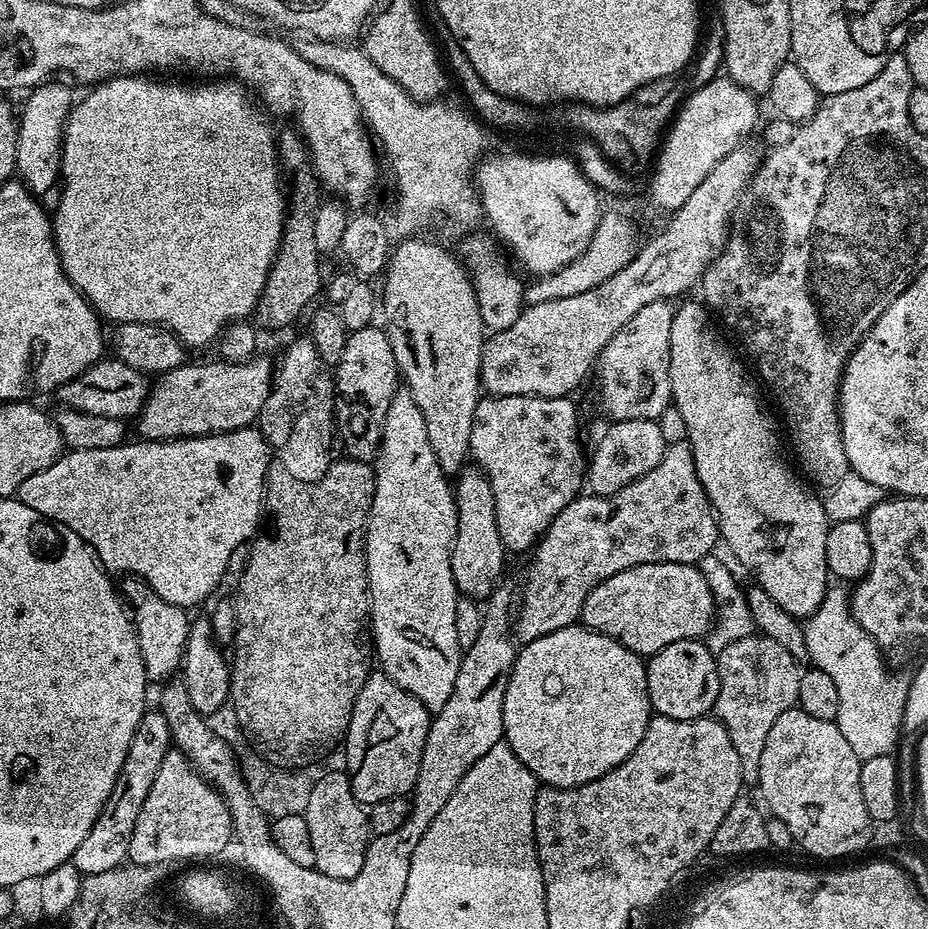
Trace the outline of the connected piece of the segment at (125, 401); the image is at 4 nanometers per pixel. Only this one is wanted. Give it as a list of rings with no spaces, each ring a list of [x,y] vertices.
[[[102,358],[97,364],[92,364],[85,372],[78,374],[78,378],[57,388],[54,396],[61,400],[61,405],[79,412],[128,422],[139,417],[148,401],[149,391],[150,380],[145,373],[126,366],[121,360]]]

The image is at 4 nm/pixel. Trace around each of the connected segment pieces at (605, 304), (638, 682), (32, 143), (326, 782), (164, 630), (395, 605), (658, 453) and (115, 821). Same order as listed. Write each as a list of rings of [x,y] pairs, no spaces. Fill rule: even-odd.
[[[741,146],[733,150],[730,154],[726,154],[726,158],[722,158],[722,162],[718,162],[718,166],[714,166],[714,170],[710,170],[710,174],[706,174],[706,178],[702,182],[702,186],[698,186],[698,190],[694,190],[694,194],[690,194],[690,198],[686,198],[686,202],[681,206],[681,208],[677,208],[675,212],[671,213],[670,219],[672,220],[669,222],[668,225],[665,226],[664,229],[661,230],[660,233],[657,234],[656,237],[653,238],[652,241],[649,242],[648,245],[641,247],[639,251],[637,251],[636,255],[632,257],[632,260],[629,262],[626,267],[622,270],[618,270],[618,274],[614,274],[610,278],[606,278],[606,282],[602,282],[598,286],[594,286],[590,290],[586,290],[582,294],[574,294],[570,298],[554,298],[554,302],[540,302],[538,304],[531,304],[528,307],[525,307],[523,311],[521,311],[520,317],[514,322],[514,326],[510,326],[509,328],[504,328],[502,331],[489,335],[487,337],[485,346],[484,346],[484,353],[482,354],[482,362],[480,363],[480,383],[482,385],[483,391],[487,393],[489,396],[541,396],[542,398],[558,398],[559,396],[567,396],[571,397],[573,395],[572,391],[575,390],[576,387],[579,386],[580,383],[583,382],[587,376],[590,376],[590,373],[596,367],[596,361],[600,358],[600,351],[610,342],[610,338],[614,338],[614,334],[618,334],[618,330],[622,330],[622,326],[626,326],[626,322],[630,322],[630,318],[634,318],[634,314],[638,314],[638,310],[642,310],[642,306],[650,306],[650,302],[658,302],[659,300],[663,300],[665,302],[671,301],[673,298],[671,296],[680,296],[683,297],[685,294],[683,292],[688,292],[691,288],[695,289],[697,285],[700,283],[700,279],[704,277],[704,271],[708,269],[709,264],[712,263],[713,260],[716,259],[717,256],[720,255],[729,235],[730,235],[730,221],[733,219],[734,213],[732,211],[737,211],[738,208],[738,200],[736,204],[736,196],[743,197],[745,195],[746,189],[752,183],[752,177],[756,175],[756,169],[758,167],[758,152],[756,156],[756,152],[752,148],[748,148],[749,146]]]
[[[579,622],[566,626],[562,630],[554,630],[554,634],[546,634],[537,640],[529,640],[517,651],[516,660],[512,663],[512,673],[506,686],[506,698],[502,710],[504,740],[514,750],[516,757],[533,772],[541,785],[550,788],[577,788],[586,782],[594,782],[594,778],[602,778],[602,774],[606,774],[622,762],[626,762],[626,758],[630,758],[630,754],[634,754],[634,750],[638,750],[638,742],[642,742],[642,738],[646,734],[648,722],[654,715],[652,703],[648,697],[647,673],[645,661],[637,652],[631,652],[613,636],[595,632],[592,628],[585,628]]]
[[[45,82],[37,84],[27,93],[28,101],[18,112],[18,146],[16,147],[16,172],[29,192],[37,198],[57,187],[60,174],[60,146],[64,142],[64,125],[68,123],[74,107],[74,96],[64,84]]]
[[[347,771],[328,773],[315,782],[310,802],[303,813],[310,826],[310,843],[314,846],[316,871],[326,878],[349,880],[362,870],[362,858],[368,849],[370,829],[365,805],[354,798]]]
[[[128,574],[121,580],[124,581],[119,581],[118,588],[123,599],[130,605],[130,615],[138,638],[138,650],[142,654],[142,662],[148,679],[152,682],[156,682],[156,680],[167,681],[173,677],[170,675],[175,670],[177,673],[184,659],[184,647],[188,641],[190,627],[189,613],[183,608],[166,602],[166,598],[158,595],[139,576]]]
[[[397,387],[394,398],[390,404],[390,410],[386,412],[384,430],[380,435],[380,452],[374,461],[376,474],[376,493],[372,504],[368,508],[368,527],[364,529],[364,561],[366,562],[366,574],[368,575],[368,599],[370,601],[370,636],[374,641],[374,656],[380,659],[379,667],[402,690],[406,690],[418,702],[422,702],[429,713],[439,712],[442,706],[446,706],[446,698],[454,690],[454,678],[458,678],[462,649],[458,642],[458,633],[454,630],[454,606],[458,599],[454,574],[450,570],[450,558],[452,557],[452,544],[456,541],[456,498],[453,485],[449,477],[445,476],[442,466],[438,466],[438,458],[434,458],[434,449],[430,446],[430,437],[426,434],[426,418],[418,410],[418,402],[410,394],[408,387]]]
[[[634,418],[633,420],[613,420],[611,423],[607,425],[609,428],[605,430],[604,437],[601,438],[600,441],[596,444],[596,449],[593,450],[592,456],[590,452],[590,459],[587,461],[586,464],[586,484],[589,488],[591,495],[594,496],[612,496],[618,490],[622,490],[628,485],[630,482],[634,482],[638,478],[642,478],[642,474],[646,474],[650,470],[654,470],[654,466],[658,466],[658,462],[662,462],[662,458],[664,457],[664,450],[665,450],[665,442],[662,438],[662,430],[660,429],[659,423],[654,420],[643,420],[642,418]]]
[[[158,710],[145,711],[142,722],[138,722],[138,730],[134,730],[134,738],[130,738],[126,762],[122,762],[118,782],[114,782],[114,790],[110,790],[110,798],[106,798],[102,814],[98,814],[94,826],[90,826],[90,834],[82,838],[78,850],[74,850],[72,855],[70,862],[80,871],[81,877],[114,870],[128,860],[130,838],[134,834],[134,825],[138,823],[138,814],[146,803],[146,794],[150,794],[150,786],[154,786],[162,758],[166,758],[171,744],[172,735],[164,715]]]

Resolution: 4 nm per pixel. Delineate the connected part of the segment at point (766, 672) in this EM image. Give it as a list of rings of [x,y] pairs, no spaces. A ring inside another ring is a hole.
[[[753,634],[722,649],[716,669],[720,675],[720,689],[714,709],[715,719],[724,723],[730,742],[734,742],[734,750],[738,750],[743,783],[755,785],[770,726],[778,722],[783,712],[797,707],[801,665],[774,638]]]

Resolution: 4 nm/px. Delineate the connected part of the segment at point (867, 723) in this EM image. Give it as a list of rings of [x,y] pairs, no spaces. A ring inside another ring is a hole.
[[[840,586],[829,587],[822,606],[818,606],[816,613],[803,621],[807,659],[815,667],[826,670],[826,674],[830,674],[830,679],[834,681],[838,689],[838,714],[834,722],[838,730],[842,730],[842,738],[850,742],[850,750],[854,750],[857,758],[863,762],[879,756],[892,756],[896,743],[902,737],[909,681],[899,680],[888,673],[888,668],[884,665],[885,653],[876,645],[876,639],[866,634],[866,630],[862,630],[862,626],[854,618],[849,593],[836,587]]]

